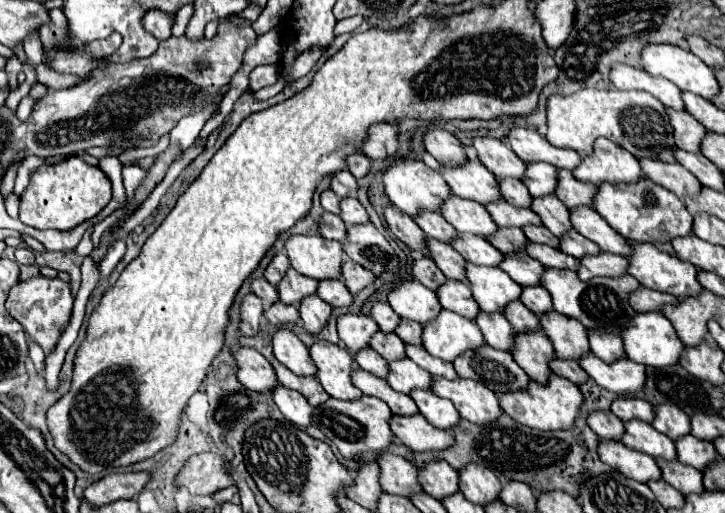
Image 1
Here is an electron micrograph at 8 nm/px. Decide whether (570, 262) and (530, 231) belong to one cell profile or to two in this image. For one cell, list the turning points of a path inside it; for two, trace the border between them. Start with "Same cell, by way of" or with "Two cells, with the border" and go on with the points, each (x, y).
Two cells, with the border (529, 241), (538, 244), (545, 244), (546, 246), (551, 246), (555, 249), (560, 249)

